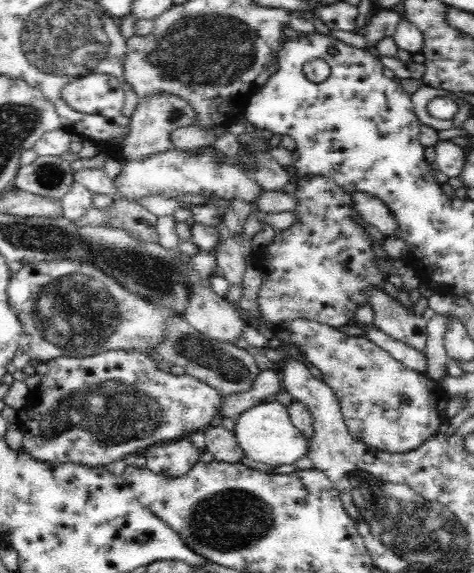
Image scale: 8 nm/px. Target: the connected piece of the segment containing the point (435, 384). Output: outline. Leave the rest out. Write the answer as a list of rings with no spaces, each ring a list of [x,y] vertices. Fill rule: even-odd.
[[[294,318],[276,325],[276,331],[288,331],[289,343],[297,345],[293,353],[304,363],[320,369],[322,381],[330,386],[339,401],[342,416],[350,436],[362,441],[369,448],[389,453],[407,453],[423,445],[430,437],[437,435],[447,420],[444,393],[439,380],[427,377],[425,373],[406,368],[392,358],[388,351],[363,336],[350,336],[328,324],[306,318]]]

